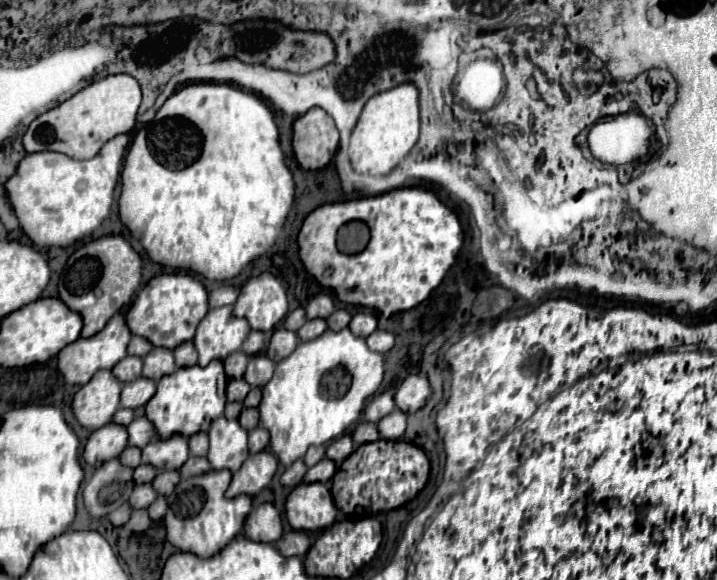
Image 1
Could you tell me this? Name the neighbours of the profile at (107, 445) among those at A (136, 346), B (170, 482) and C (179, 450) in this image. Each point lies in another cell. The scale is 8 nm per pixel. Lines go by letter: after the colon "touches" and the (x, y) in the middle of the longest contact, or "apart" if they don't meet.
A: apart
B: apart
C: apart

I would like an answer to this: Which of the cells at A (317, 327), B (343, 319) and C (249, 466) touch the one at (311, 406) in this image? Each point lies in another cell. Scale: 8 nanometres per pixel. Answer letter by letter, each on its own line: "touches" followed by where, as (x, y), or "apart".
A: touches (315, 337)
B: touches (336, 330)
C: touches (273, 454)

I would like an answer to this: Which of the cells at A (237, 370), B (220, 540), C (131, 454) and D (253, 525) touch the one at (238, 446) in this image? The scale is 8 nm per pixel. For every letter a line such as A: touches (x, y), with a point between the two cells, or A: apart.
A: apart
B: touches (223, 469)
C: apart
D: apart

